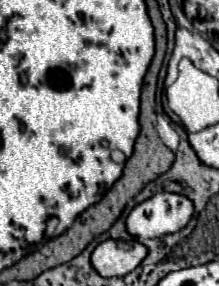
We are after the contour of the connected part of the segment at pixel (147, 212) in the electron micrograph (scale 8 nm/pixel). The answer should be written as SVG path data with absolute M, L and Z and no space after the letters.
M156 193L138 203L128 215L128 231L134 237L160 237L176 233L192 219L194 203L178 193Z

